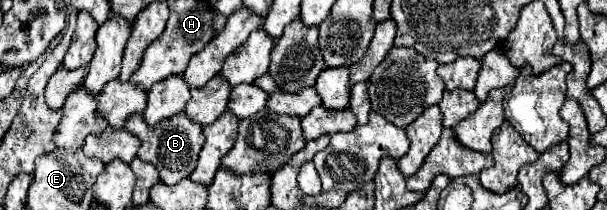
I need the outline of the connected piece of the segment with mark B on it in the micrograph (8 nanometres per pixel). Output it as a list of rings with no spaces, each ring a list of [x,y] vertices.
[[[134,113],[132,117],[128,117],[124,129],[134,133],[142,141],[142,147],[138,149],[138,157],[146,163],[152,163],[160,171],[160,181],[164,181],[166,185],[180,183],[182,179],[190,177],[190,173],[196,169],[196,161],[198,161],[200,149],[204,145],[202,125],[188,121],[188,117],[184,113],[168,117],[168,119],[160,121],[160,125],[148,125],[144,121],[142,113]]]

